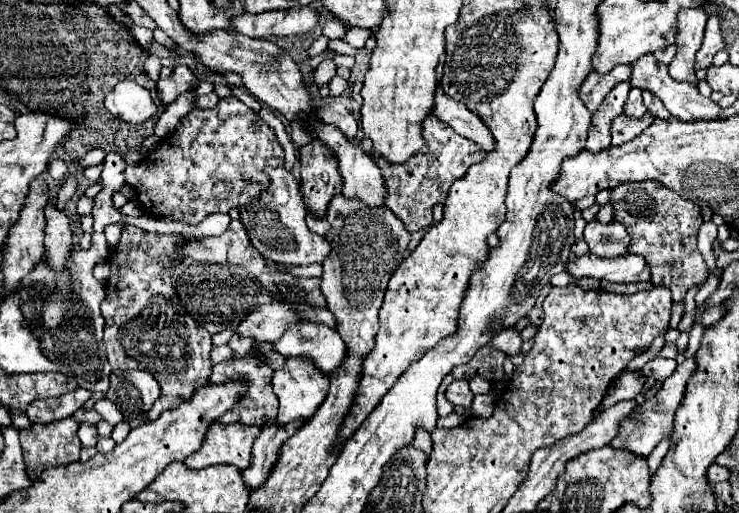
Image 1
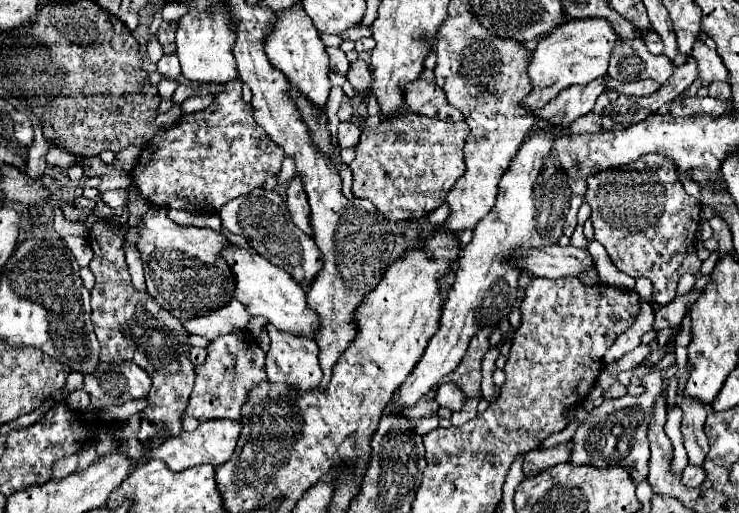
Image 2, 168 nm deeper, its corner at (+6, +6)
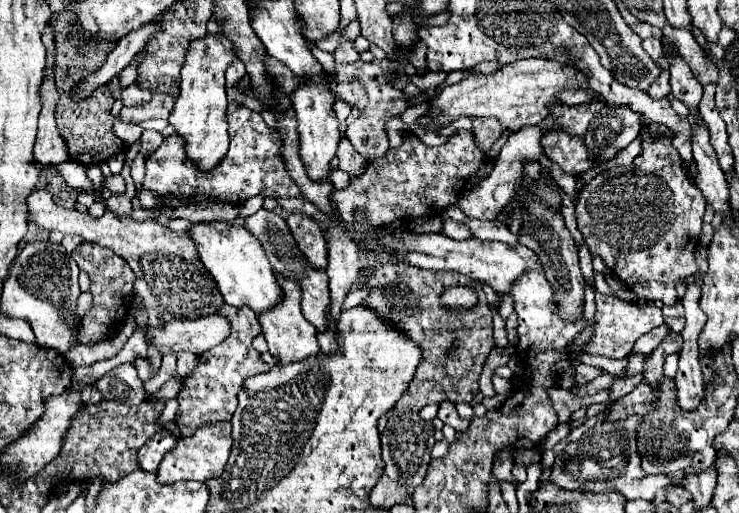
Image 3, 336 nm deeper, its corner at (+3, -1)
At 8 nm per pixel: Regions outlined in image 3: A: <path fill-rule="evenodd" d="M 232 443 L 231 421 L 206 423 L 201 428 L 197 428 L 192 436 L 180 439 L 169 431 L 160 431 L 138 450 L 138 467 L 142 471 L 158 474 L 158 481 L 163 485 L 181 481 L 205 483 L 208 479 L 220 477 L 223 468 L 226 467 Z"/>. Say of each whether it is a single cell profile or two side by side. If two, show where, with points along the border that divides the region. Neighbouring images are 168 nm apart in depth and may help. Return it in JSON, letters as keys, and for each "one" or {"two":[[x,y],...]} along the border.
{"A":{"two":[[177,439],[174,445],[161,458],[156,470],[158,473]]}}

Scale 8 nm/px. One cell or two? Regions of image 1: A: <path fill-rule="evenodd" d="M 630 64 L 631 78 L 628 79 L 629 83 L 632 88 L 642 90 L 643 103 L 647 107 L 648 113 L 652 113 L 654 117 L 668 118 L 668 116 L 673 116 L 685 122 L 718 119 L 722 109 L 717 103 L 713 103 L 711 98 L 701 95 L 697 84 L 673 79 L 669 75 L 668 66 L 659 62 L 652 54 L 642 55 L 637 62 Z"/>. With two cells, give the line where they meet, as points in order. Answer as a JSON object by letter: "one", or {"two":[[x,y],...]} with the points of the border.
{"A":{"two":[[642,90],[650,90],[670,115]]}}

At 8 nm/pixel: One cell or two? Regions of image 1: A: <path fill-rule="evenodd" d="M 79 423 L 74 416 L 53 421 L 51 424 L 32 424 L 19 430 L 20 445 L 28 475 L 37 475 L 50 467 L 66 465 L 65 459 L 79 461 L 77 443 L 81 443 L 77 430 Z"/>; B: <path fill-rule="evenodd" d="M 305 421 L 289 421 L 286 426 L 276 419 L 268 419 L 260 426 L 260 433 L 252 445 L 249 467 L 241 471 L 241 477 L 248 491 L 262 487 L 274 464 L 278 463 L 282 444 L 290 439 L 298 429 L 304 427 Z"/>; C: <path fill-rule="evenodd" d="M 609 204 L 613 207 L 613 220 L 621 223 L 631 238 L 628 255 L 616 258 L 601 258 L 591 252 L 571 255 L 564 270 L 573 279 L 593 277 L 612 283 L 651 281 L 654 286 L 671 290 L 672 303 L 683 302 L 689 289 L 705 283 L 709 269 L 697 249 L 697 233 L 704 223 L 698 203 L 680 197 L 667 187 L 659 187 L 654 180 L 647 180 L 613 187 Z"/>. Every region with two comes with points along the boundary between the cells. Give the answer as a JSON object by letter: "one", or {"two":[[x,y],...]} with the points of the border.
{"A":"one","B":"one","C":{"two":[[628,254],[636,253],[644,260],[648,265],[650,280]]}}

